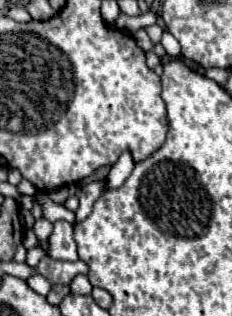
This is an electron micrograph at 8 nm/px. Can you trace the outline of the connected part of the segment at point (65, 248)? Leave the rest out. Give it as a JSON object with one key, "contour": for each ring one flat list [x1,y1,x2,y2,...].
{"contour":[[57,220,53,224,53,232,49,236,49,258,55,260,77,260,77,246,73,240,73,226,65,220]]}

